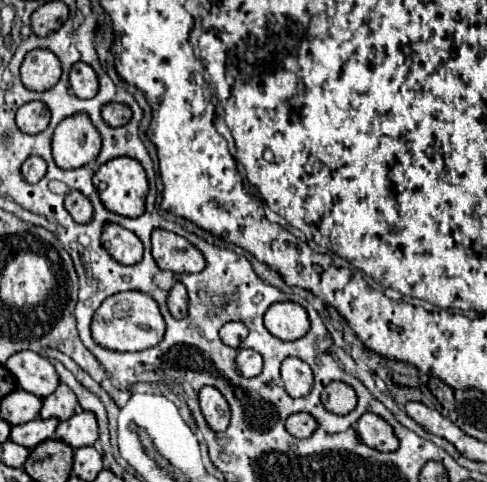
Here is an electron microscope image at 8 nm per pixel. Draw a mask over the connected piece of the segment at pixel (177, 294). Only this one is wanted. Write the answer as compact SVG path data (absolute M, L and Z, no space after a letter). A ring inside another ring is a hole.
M174 284L174 288L168 294L168 310L176 320L186 318L188 314L188 296L182 284Z

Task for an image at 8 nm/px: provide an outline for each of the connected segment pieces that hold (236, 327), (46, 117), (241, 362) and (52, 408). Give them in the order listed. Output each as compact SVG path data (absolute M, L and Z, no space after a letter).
M230 322L230 324L224 324L220 328L220 338L230 348L242 346L242 342L244 342L246 336L248 336L248 330L246 330L246 326L242 322Z
M28 102L16 112L16 126L26 134L42 132L50 122L50 110L42 102Z
M240 348L236 352L236 370L244 376L244 378L254 378L262 372L262 356L254 350L246 350L246 348Z
M60 384L50 396L42 398L40 418L68 420L76 412L76 406L78 406L78 400L76 400L74 392L66 384Z

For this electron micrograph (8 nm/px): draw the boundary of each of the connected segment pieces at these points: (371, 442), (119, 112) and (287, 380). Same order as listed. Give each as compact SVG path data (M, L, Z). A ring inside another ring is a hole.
M366 412L356 422L356 434L362 444L366 444L378 452L394 452L398 448L398 438L394 436L392 428L376 414Z
M112 102L112 104L106 104L106 106L102 108L100 116L102 116L102 120L104 120L108 126L120 128L120 126L124 126L124 124L130 120L130 108L126 108L124 104Z
M284 358L280 366L280 376L284 382L284 390L292 398L302 398L310 392L314 376L306 362L300 358Z

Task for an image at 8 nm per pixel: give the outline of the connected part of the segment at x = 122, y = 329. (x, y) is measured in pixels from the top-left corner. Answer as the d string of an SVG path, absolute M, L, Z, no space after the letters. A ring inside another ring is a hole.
M118 292L118 296L110 296L106 298L100 308L94 312L92 316L92 324L90 324L90 330L92 330L92 338L98 346L106 348L106 350L114 350L114 352L140 352L140 350L146 350L146 348L152 348L156 346L162 336L164 336L164 318L160 314L160 308L158 304L146 296L144 292Z

